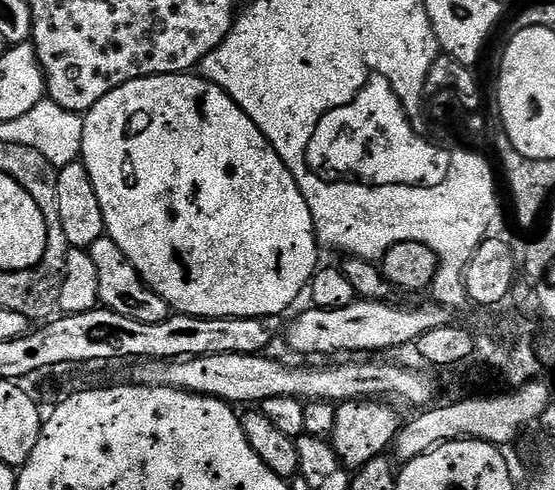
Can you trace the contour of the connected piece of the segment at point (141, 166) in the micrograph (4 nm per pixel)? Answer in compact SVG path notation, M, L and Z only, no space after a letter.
M167 74L148 76L127 82L123 87L111 90L90 112L84 113L83 146L81 160L87 174L91 174L91 186L99 194L99 206L103 210L106 233L127 254L131 266L143 278L143 282L155 294L169 303L174 313L182 316L206 316L207 318L255 318L256 316L281 316L309 287L309 281L317 273L317 248L319 241L313 229L311 210L283 158L275 154L271 142L247 118L247 114L217 84L200 74Z

